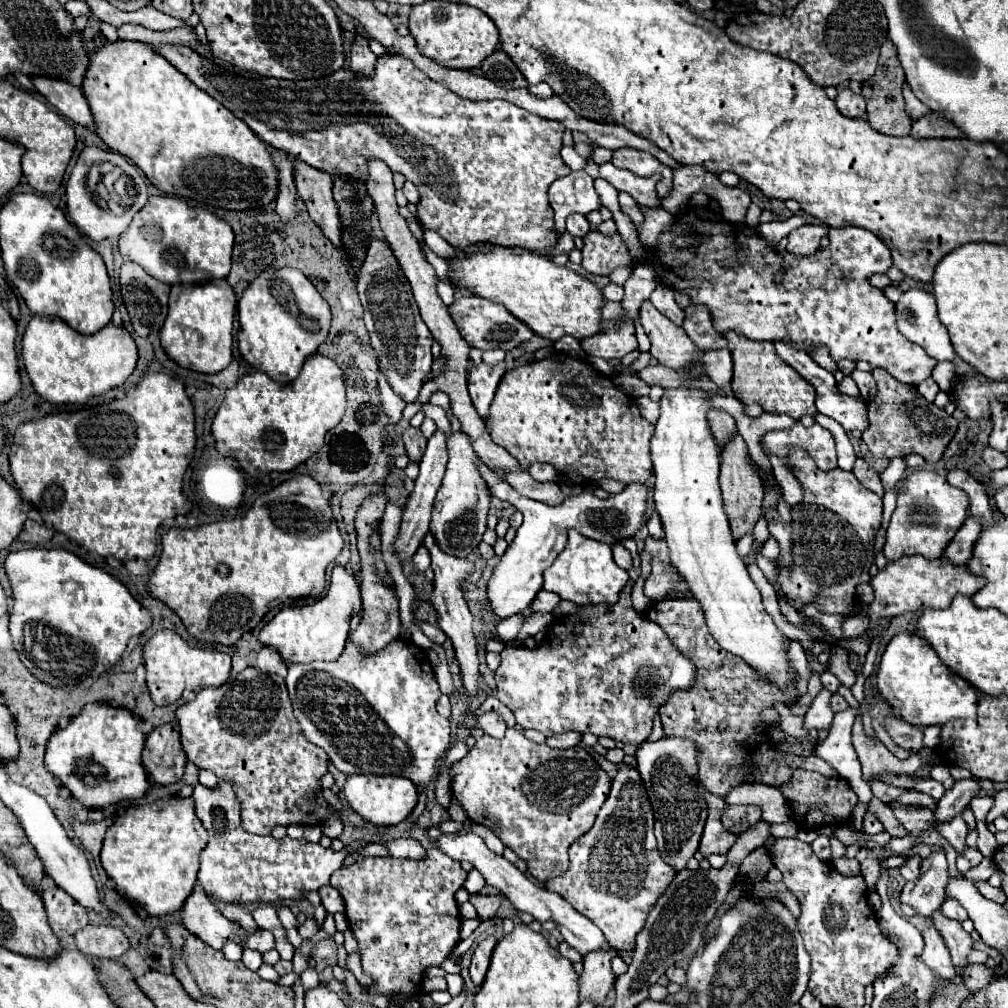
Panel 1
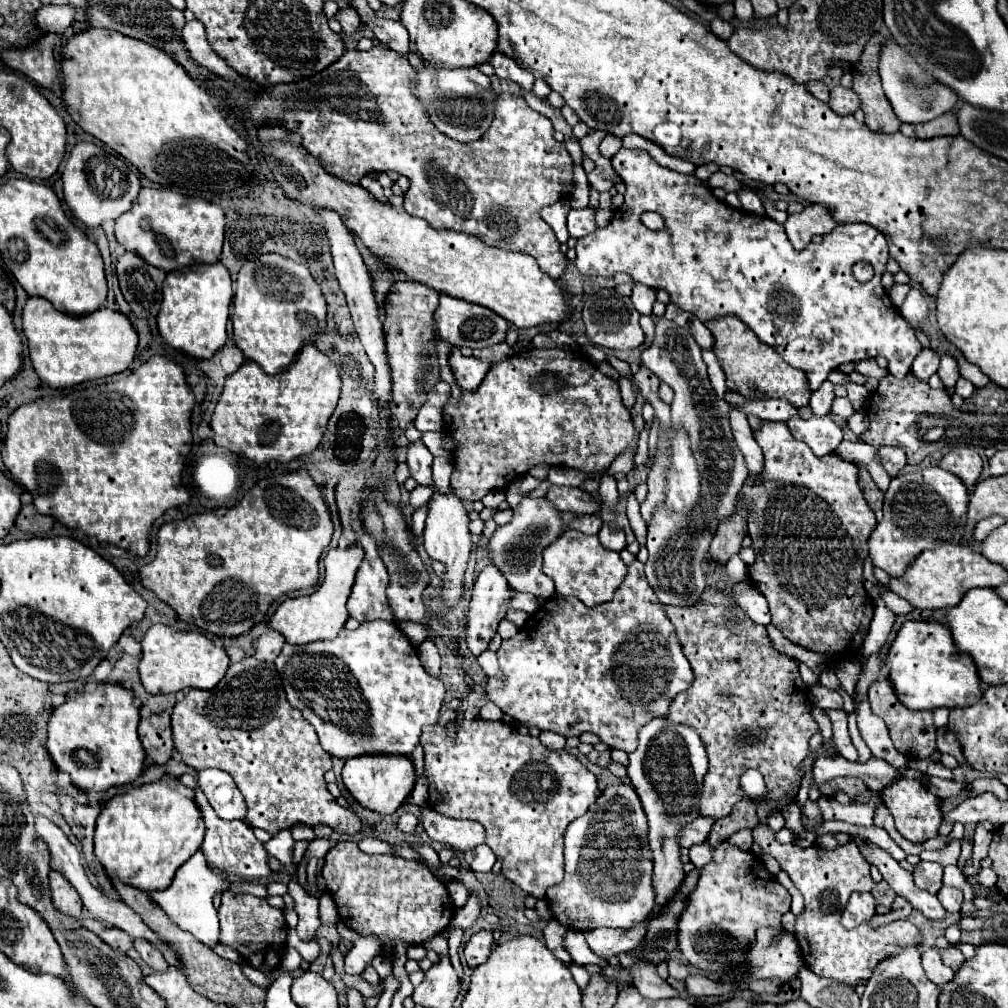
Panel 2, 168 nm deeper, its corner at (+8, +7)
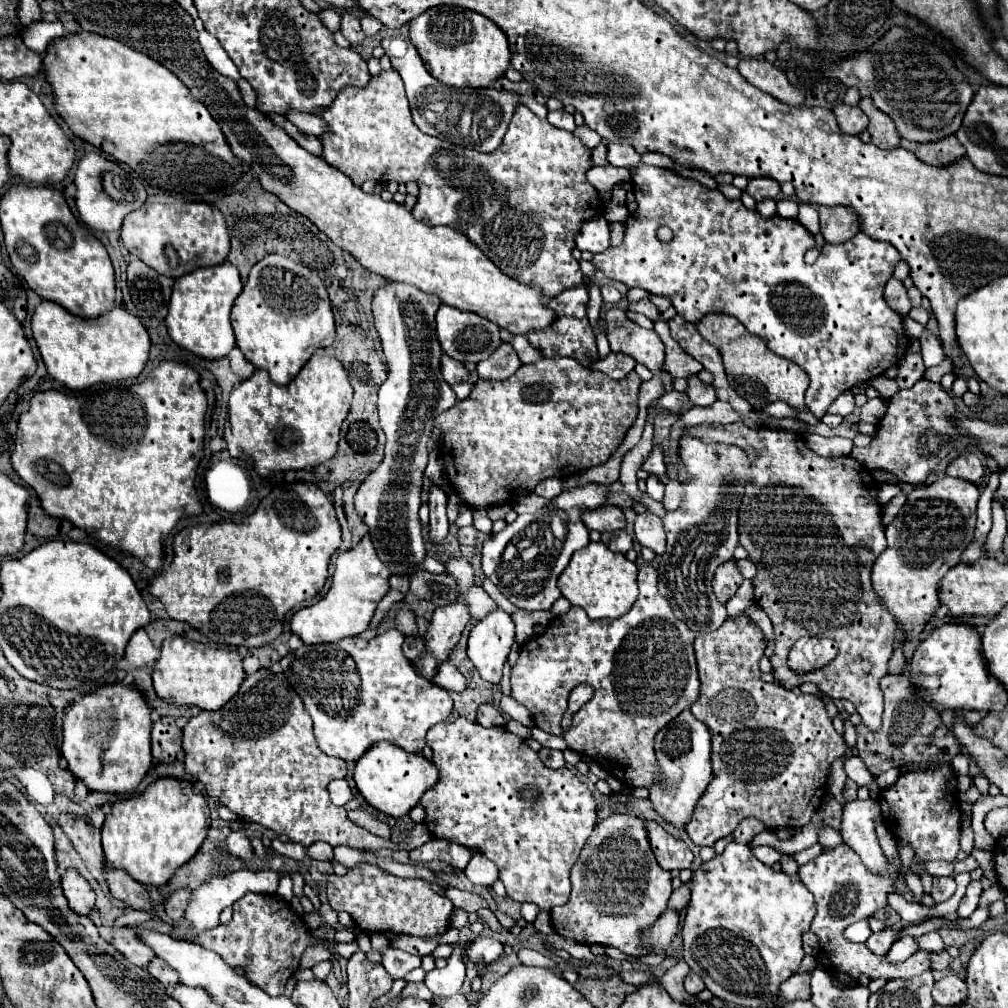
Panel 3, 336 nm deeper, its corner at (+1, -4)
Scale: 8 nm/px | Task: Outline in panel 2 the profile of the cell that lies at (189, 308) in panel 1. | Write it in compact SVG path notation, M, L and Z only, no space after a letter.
M221 262L195 264L185 272L169 272L163 286L163 302L157 314L159 334L169 346L195 358L211 358L227 340L231 304L231 276Z

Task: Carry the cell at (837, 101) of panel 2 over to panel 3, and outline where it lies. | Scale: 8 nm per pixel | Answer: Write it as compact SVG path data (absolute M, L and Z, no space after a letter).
M838 103L834 107L834 115L836 115L840 131L846 135L860 135L868 127L868 117L860 107Z

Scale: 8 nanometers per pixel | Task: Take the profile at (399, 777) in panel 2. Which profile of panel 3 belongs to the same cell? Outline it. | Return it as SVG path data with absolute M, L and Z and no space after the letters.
M380 741L372 745L372 749L368 749L368 753L360 757L360 761L356 761L356 769L354 769L354 781L358 791L372 807L376 807L378 811L390 817L406 815L414 805L418 805L420 797L428 789L432 789L432 785L436 785L438 777L440 773L436 765L428 761L424 755L408 753L388 741Z

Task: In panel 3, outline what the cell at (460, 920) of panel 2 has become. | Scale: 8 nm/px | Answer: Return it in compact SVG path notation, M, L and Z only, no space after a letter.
M454 945L454 953L448 959L448 965L444 969L432 969L426 973L424 983L436 997L448 997L448 995L460 993L460 987L462 987L464 975L466 975L466 967L462 963L460 951L462 951L462 947Z

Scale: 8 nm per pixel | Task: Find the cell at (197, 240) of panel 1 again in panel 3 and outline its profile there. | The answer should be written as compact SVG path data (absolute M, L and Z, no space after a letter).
M168 193L148 195L138 211L124 217L122 243L132 255L172 279L198 267L220 265L226 261L230 251L228 227L218 207L208 203L188 203Z

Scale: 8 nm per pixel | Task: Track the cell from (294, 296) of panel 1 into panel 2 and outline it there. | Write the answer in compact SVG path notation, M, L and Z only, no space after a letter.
M263 254L241 266L233 284L233 338L247 360L257 362L267 374L279 374L291 366L297 352L325 330L325 298L305 264L279 254Z

